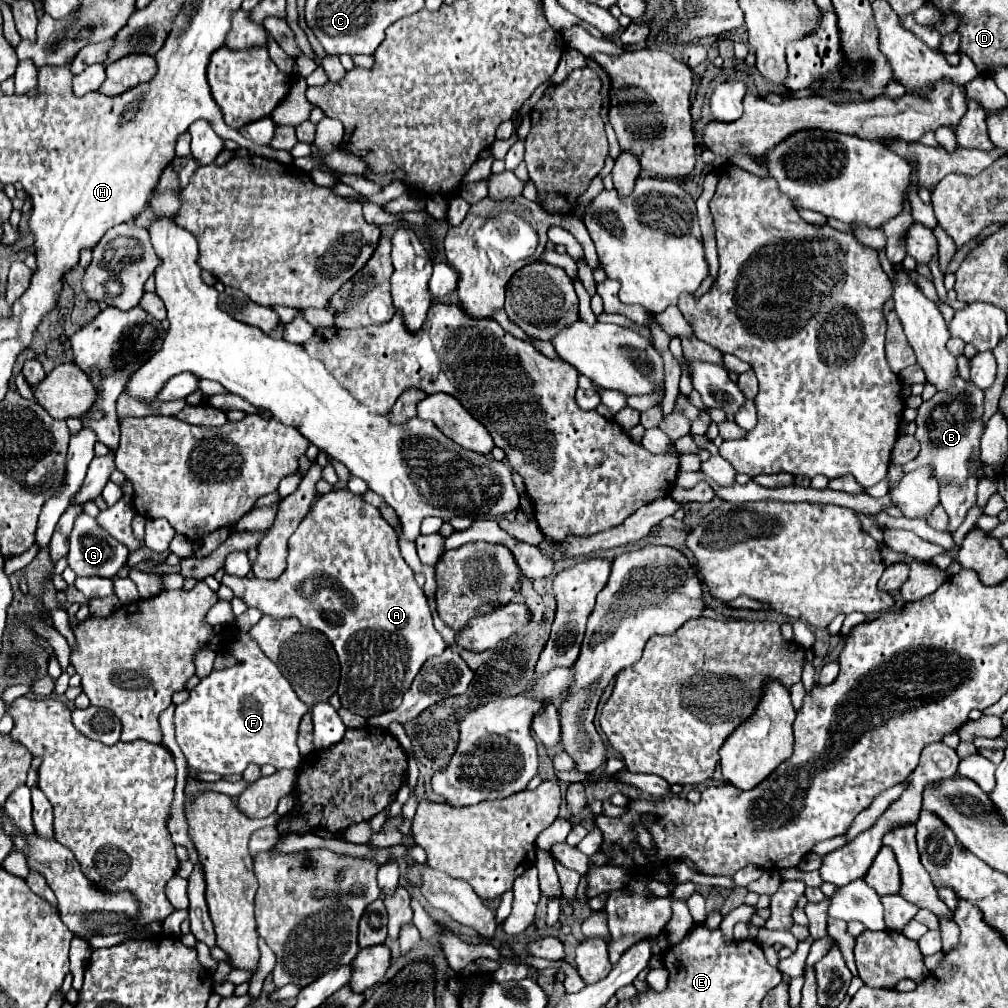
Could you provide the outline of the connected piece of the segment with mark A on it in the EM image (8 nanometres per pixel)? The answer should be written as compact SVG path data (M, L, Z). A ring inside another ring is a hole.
M347 488L323 494L315 502L313 510L301 520L299 528L289 540L287 570L281 574L281 578L265 582L259 578L239 578L225 572L223 584L229 586L233 594L241 598L247 606L259 608L267 616L295 616L305 628L323 632L331 640L341 662L341 678L337 688L341 704L343 708L363 718L371 718L375 714L397 708L403 694L411 688L411 682L423 662L431 656L441 654L441 650L447 648L445 640L433 626L423 588L415 584L413 570L401 558L395 530L383 520L375 506L363 502L361 496L349 492ZM307 580L313 580L313 588L311 594L305 596L303 582Z

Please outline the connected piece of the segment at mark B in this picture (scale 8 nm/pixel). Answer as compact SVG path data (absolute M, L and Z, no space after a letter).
M957 378L953 390L937 392L931 400L919 406L917 416L917 432L915 438L921 442L921 452L915 460L905 464L905 472L931 464L935 466L937 480L941 484L941 504L949 516L949 526L945 532L953 534L965 520L969 508L975 506L975 492L977 492L977 476L975 470L979 466L979 440L983 434L981 426L983 414L983 390Z

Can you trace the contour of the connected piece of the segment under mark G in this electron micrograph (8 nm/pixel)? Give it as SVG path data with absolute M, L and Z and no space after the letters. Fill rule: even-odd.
M85 512L77 516L71 536L69 536L71 548L67 554L67 564L71 566L71 570L77 576L115 576L119 568L123 568L127 564L127 556L129 550L125 550L125 546L121 546L113 536L109 536L93 516L87 516Z

